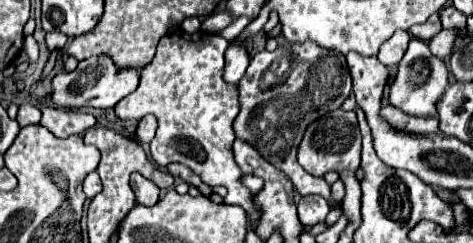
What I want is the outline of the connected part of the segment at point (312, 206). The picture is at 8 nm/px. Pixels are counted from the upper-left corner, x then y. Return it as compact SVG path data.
M319 195L301 197L301 201L299 201L299 221L303 223L303 227L313 227L315 223L325 221L327 213L329 213L329 205L323 197L319 197Z

